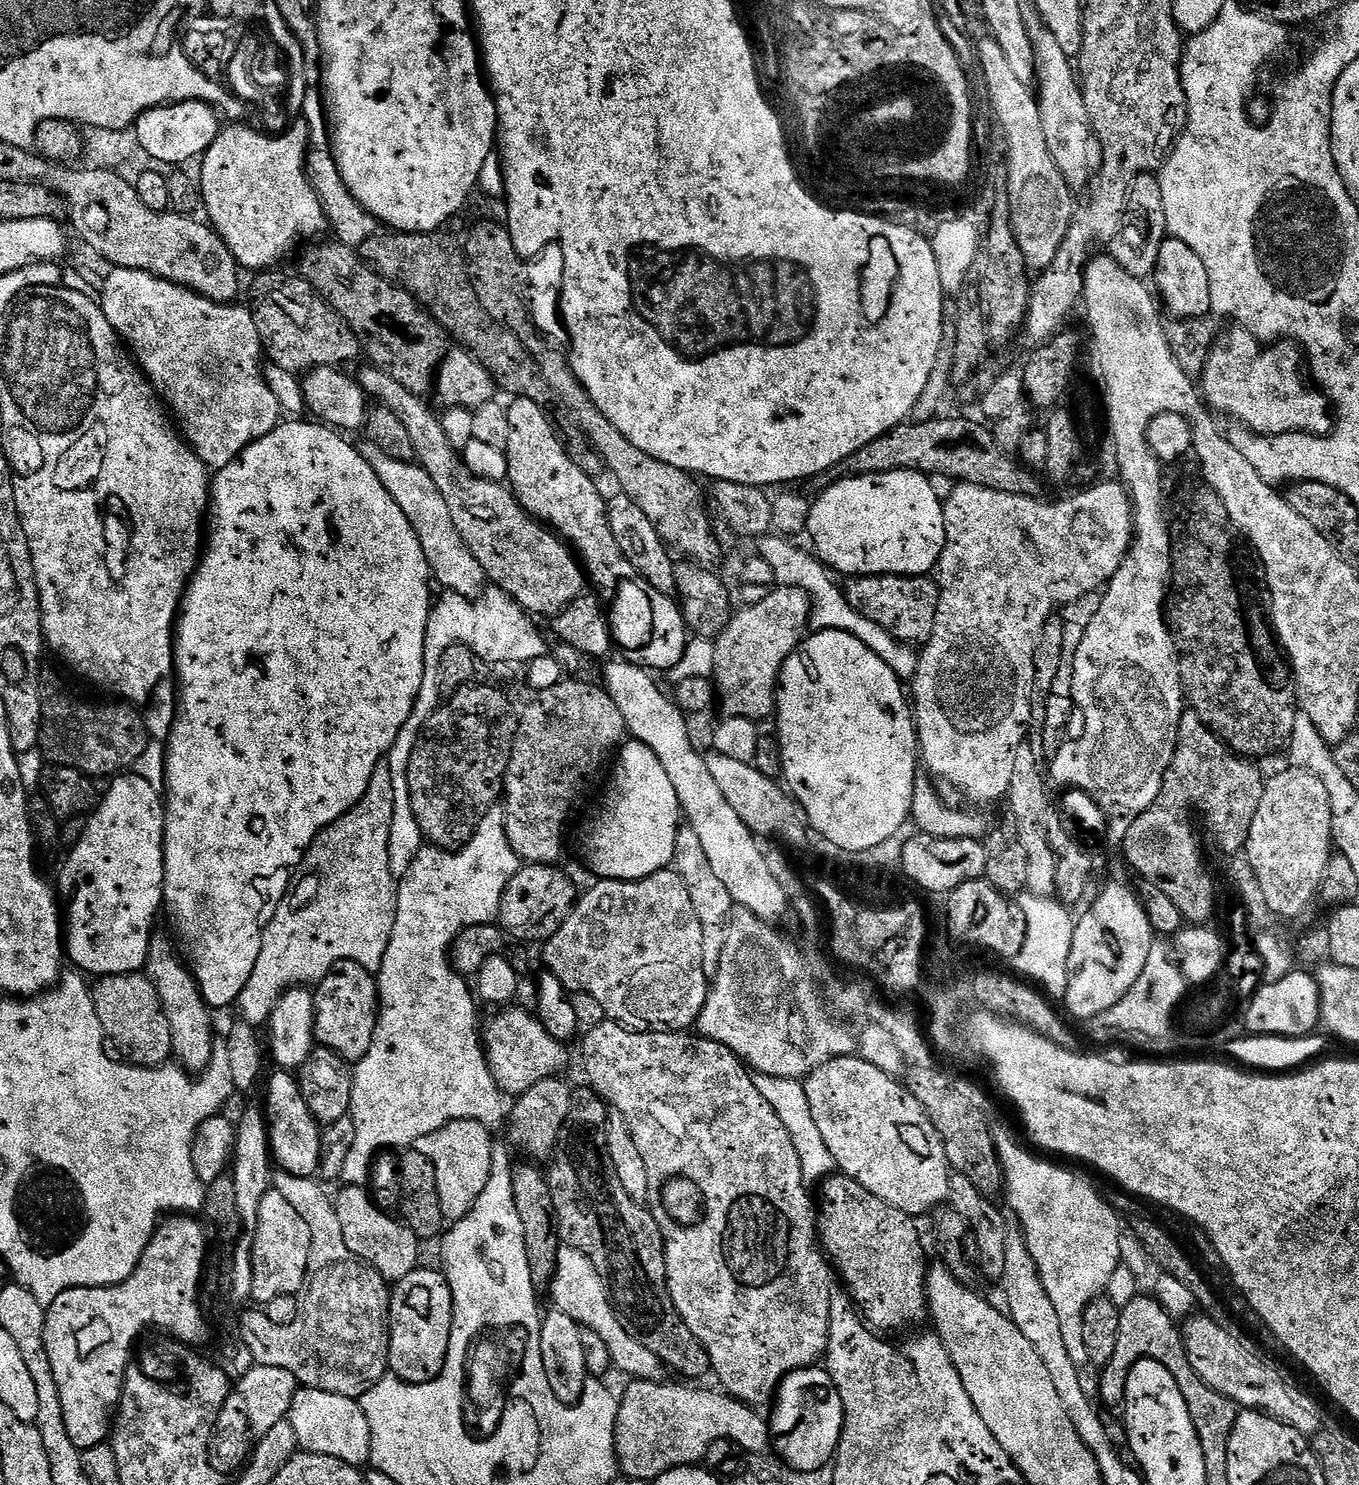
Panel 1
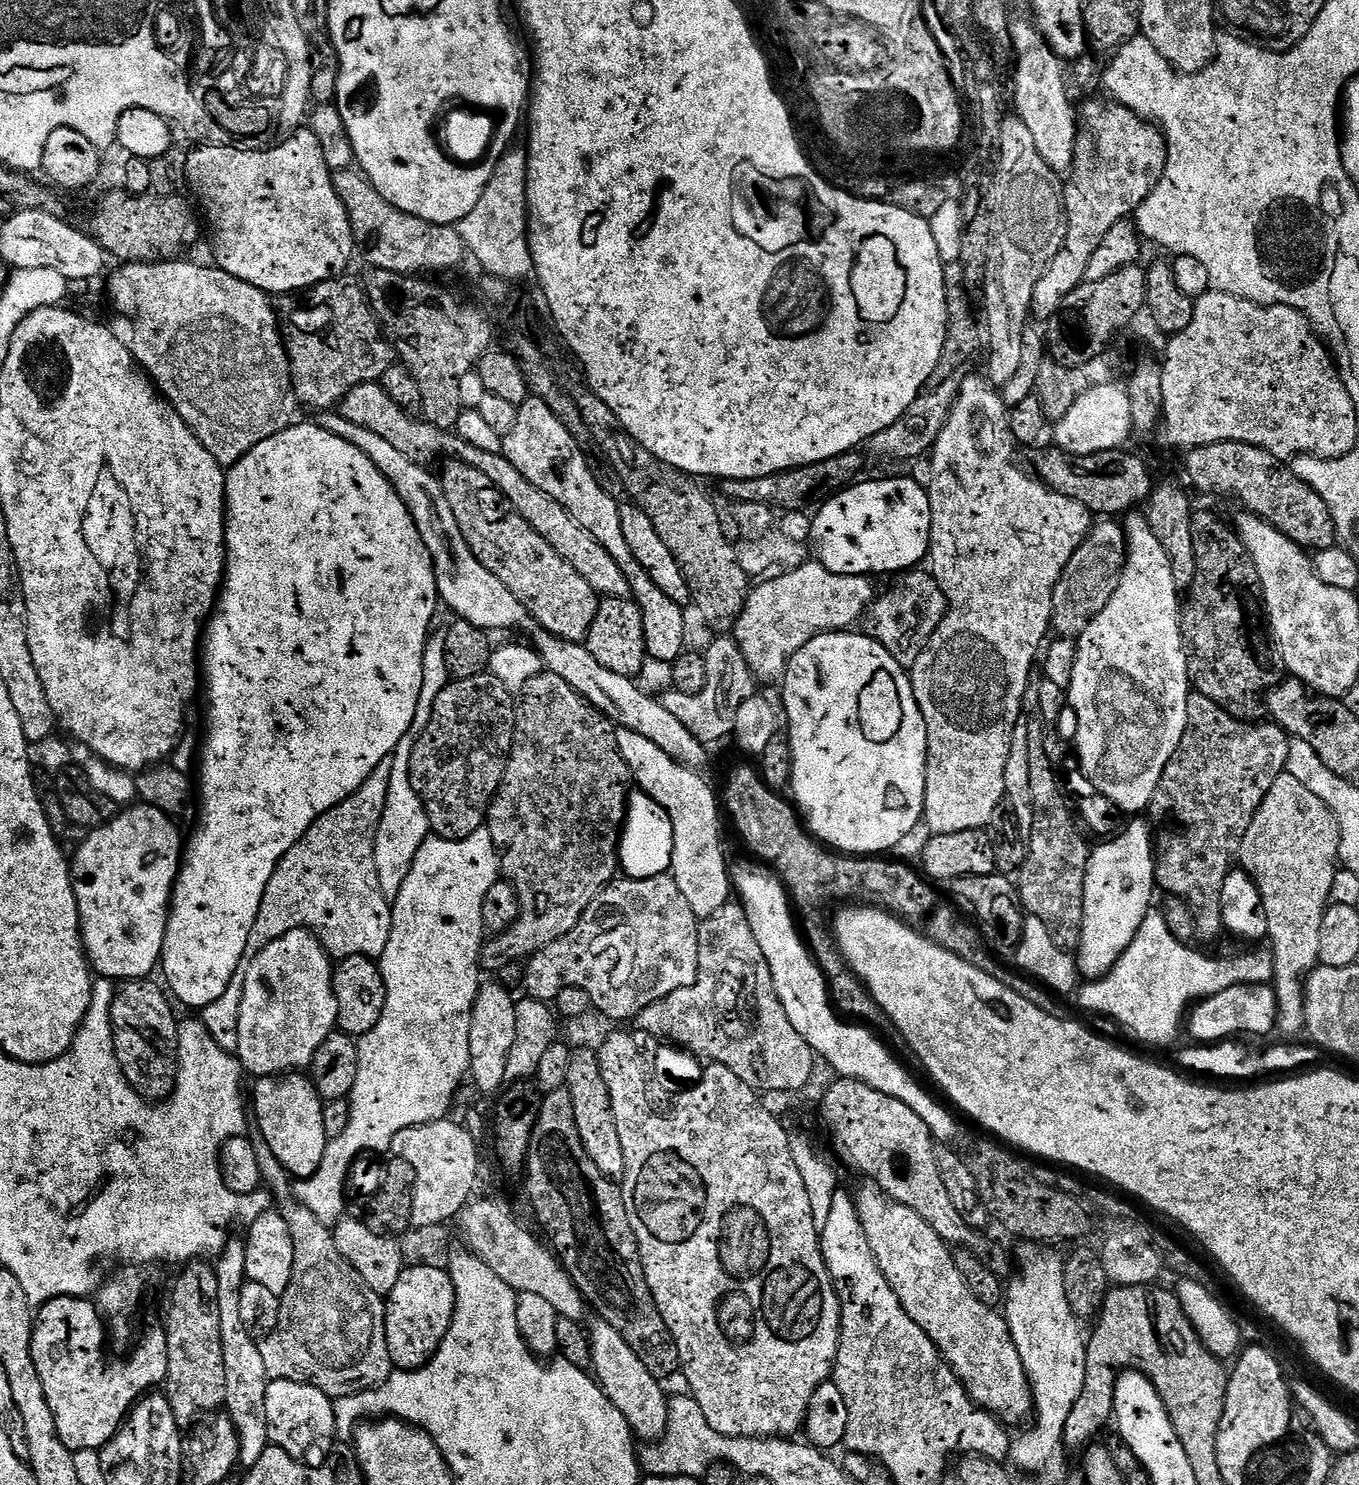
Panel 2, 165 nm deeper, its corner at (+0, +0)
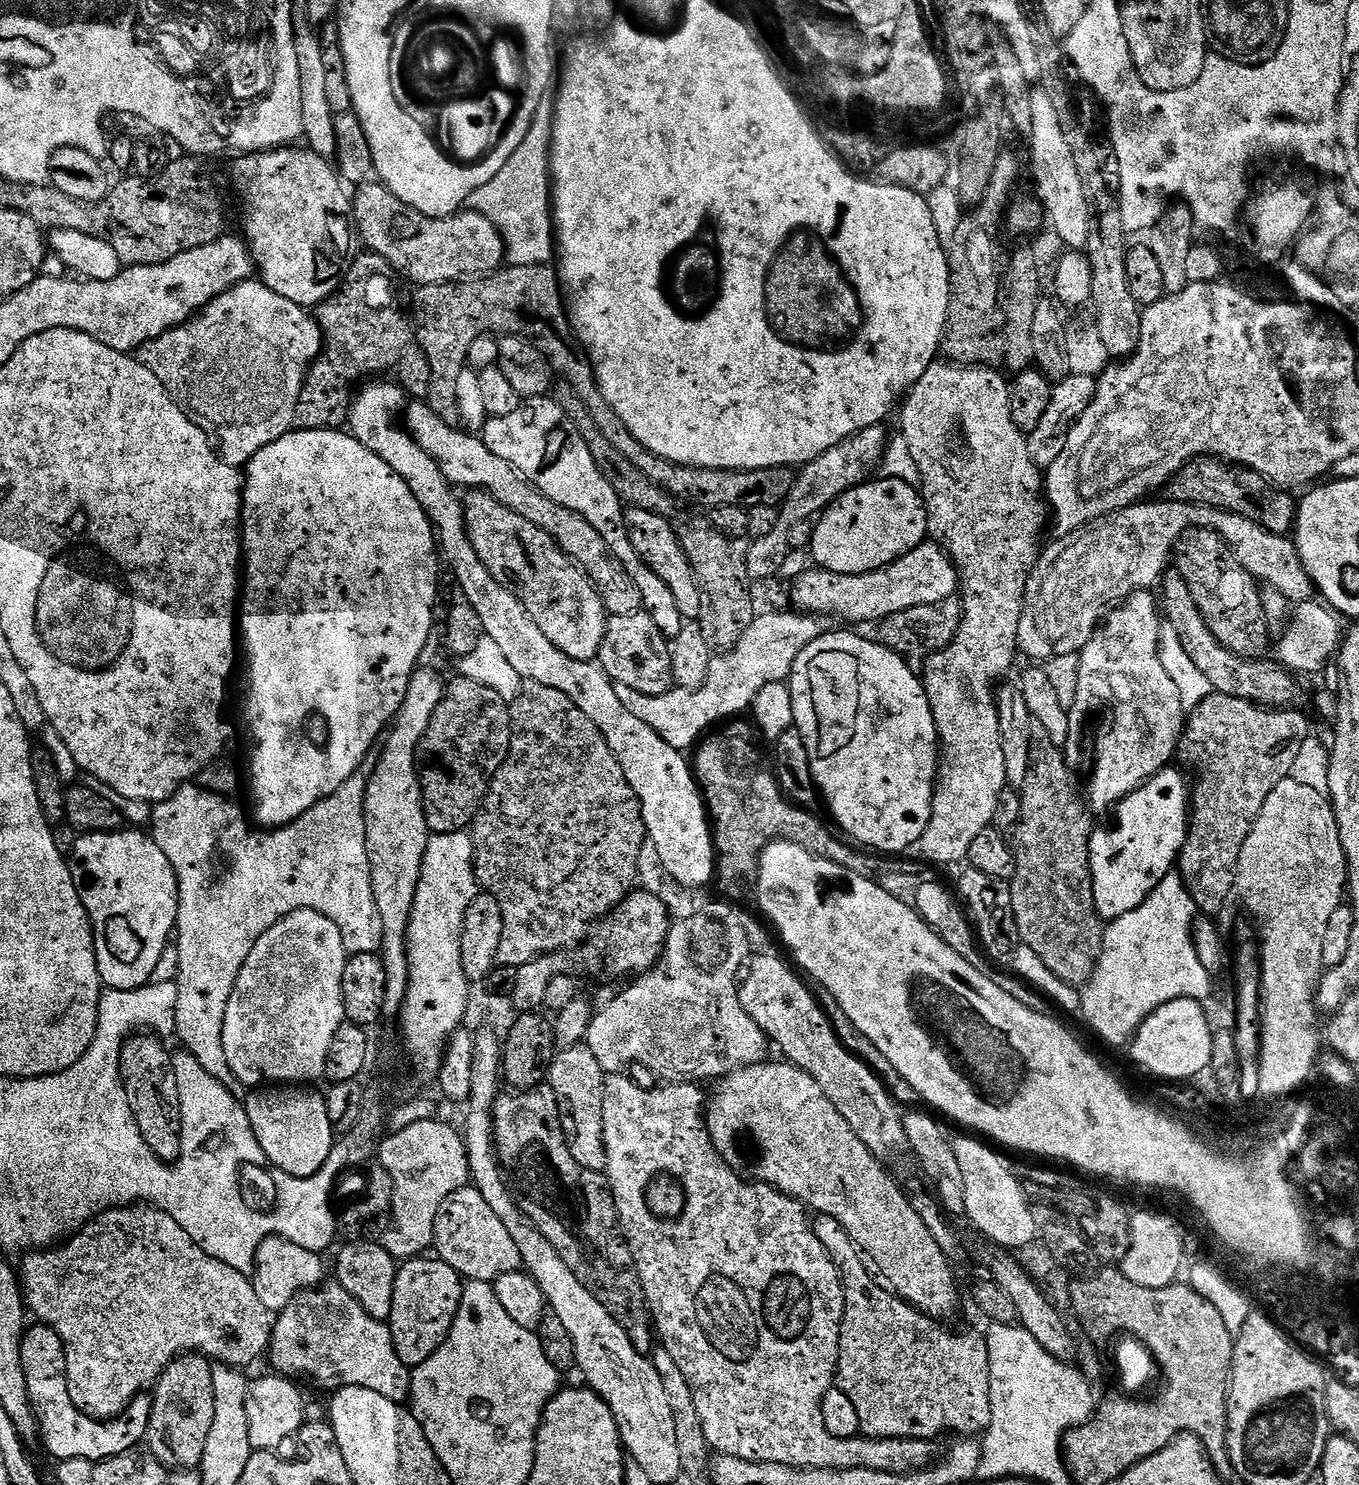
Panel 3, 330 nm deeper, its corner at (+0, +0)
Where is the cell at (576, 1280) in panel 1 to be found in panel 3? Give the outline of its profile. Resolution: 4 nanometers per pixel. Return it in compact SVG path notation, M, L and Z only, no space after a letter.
M474 1186L459 1188L446 1198L446 1202L442 1202L442 1210L438 1210L438 1218L434 1222L432 1242L435 1255L448 1263L465 1281L495 1282L502 1274L519 1272L522 1268L514 1238L510 1238L506 1226L502 1226L502 1218L490 1210L486 1198L482 1198Z

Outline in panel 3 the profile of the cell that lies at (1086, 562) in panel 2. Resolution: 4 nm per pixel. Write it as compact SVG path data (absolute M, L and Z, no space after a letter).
M1152 502L1132 504L1129 508L1110 513L1109 516L1100 516L1077 532L1053 539L1053 544L1043 549L1035 569L1028 575L1024 602L1020 606L1020 621L1016 627L1017 649L1032 659L1029 661L1043 662L1058 654L1078 654L1083 650L1109 609L1127 600L1134 592L1159 585L1161 576L1169 567L1177 538L1193 528L1208 528L1213 534L1220 536L1232 549L1236 561L1251 576L1271 588L1277 588L1293 605L1313 599L1313 581L1308 577L1304 563L1300 561L1295 543L1287 535L1276 536L1262 526L1250 522L1250 518L1233 512L1223 512L1221 508L1211 508L1205 504L1148 503Z

